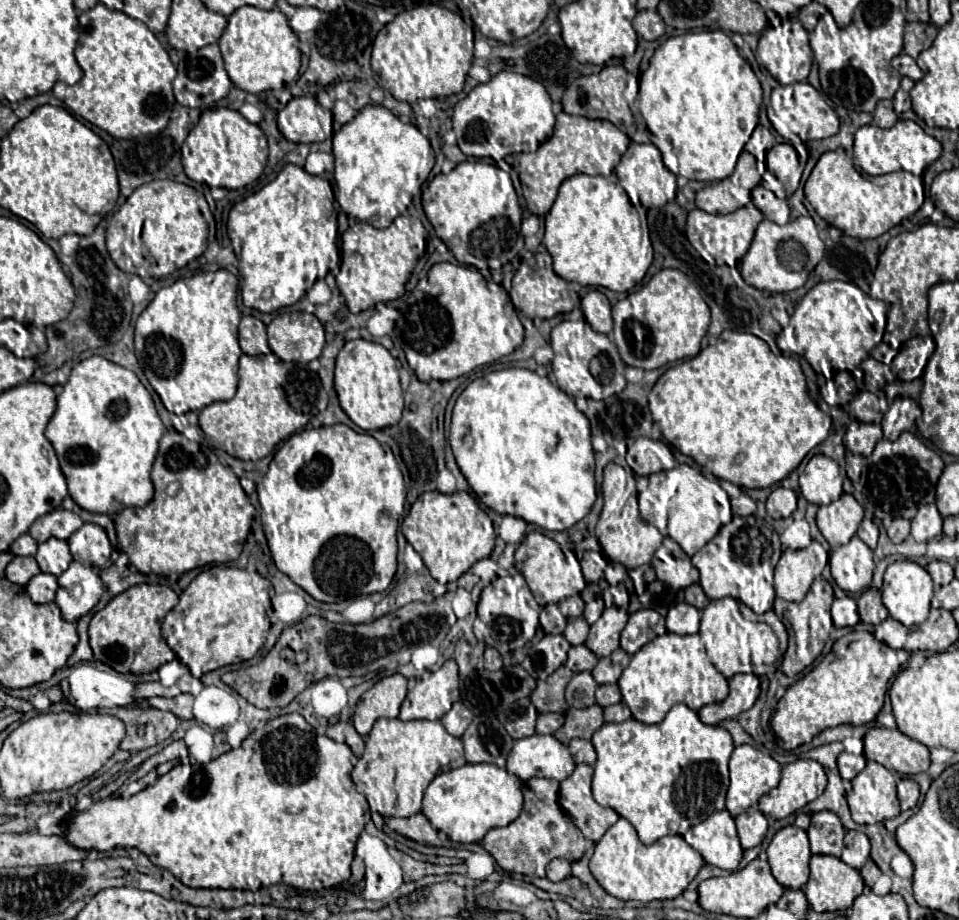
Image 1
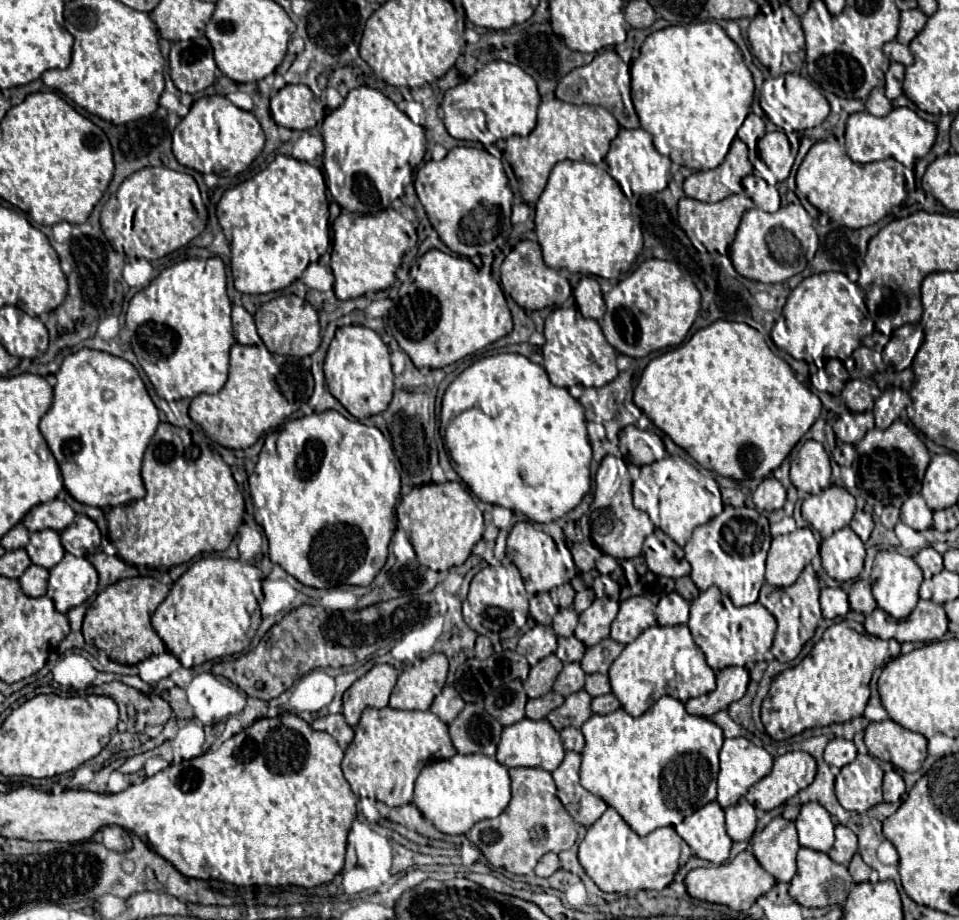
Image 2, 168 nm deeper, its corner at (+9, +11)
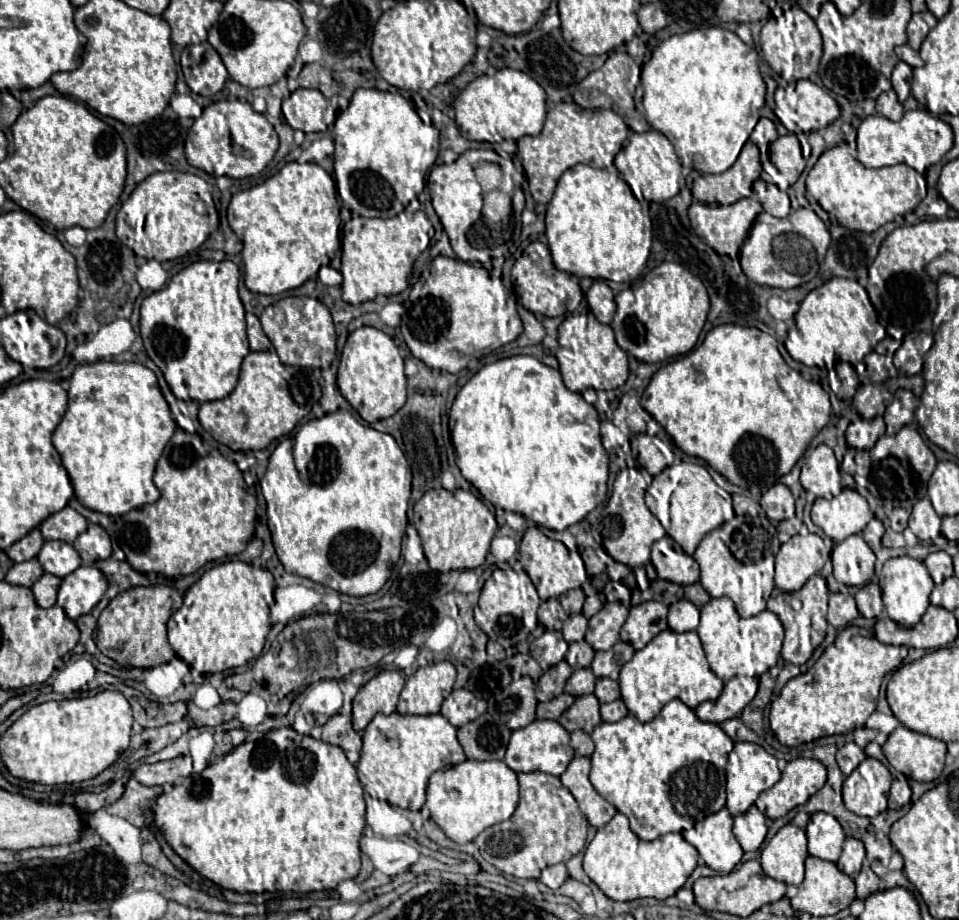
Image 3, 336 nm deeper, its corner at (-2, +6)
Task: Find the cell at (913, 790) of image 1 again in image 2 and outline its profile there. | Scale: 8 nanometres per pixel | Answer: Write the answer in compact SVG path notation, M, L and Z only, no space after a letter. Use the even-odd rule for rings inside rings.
M883 762L881 766L885 770L885 780L883 780L885 802L899 802L901 796L905 794L905 782L901 778L901 772L895 766L887 764L887 762Z

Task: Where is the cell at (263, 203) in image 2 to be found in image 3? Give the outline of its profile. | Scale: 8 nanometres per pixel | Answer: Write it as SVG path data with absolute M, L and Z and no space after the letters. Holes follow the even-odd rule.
M286 163L262 185L236 193L228 205L228 223L242 239L244 284L254 293L280 295L300 287L341 249L336 185L316 163Z

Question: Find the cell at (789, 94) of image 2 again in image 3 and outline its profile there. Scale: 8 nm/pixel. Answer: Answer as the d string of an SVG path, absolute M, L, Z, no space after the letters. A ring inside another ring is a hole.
M802 79L802 81L793 85L789 84L786 87L778 87L774 94L774 100L776 116L788 131L798 135L802 145L806 145L810 131L820 131L840 117L840 107L832 99L828 90L818 87L816 83L812 83L808 79Z

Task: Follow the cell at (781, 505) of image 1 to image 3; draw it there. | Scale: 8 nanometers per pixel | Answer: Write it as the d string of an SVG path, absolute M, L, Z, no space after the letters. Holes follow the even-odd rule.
M782 483L772 485L760 499L760 505L770 521L784 521L794 517L794 497L790 489Z

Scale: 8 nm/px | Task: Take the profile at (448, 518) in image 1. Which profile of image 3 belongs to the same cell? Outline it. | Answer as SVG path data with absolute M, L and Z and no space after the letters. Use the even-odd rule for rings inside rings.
M432 489L414 505L414 527L422 539L422 549L430 569L448 573L454 569L476 569L484 563L498 523L490 509L470 491Z

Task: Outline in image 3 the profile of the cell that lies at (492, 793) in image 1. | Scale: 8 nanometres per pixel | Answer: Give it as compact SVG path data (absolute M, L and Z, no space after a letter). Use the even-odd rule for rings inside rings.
M470 761L440 769L430 777L426 807L436 825L456 843L470 843L484 829L498 825L514 813L518 805L518 779L504 761Z

